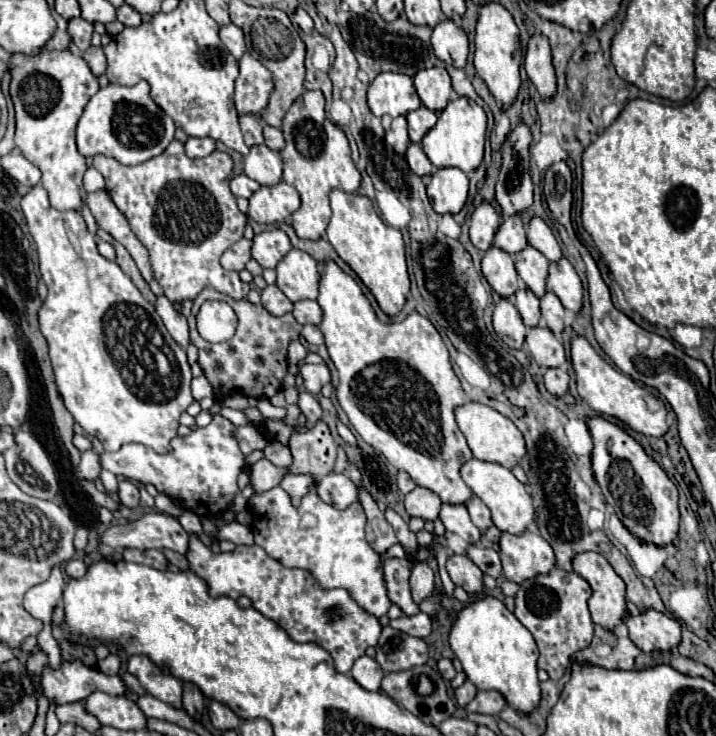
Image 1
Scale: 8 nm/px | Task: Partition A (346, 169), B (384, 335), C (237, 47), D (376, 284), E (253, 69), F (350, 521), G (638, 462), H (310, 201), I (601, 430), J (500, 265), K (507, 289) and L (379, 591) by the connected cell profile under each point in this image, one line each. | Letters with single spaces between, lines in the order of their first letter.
A H
B
C
D
E
F L
G I
J K

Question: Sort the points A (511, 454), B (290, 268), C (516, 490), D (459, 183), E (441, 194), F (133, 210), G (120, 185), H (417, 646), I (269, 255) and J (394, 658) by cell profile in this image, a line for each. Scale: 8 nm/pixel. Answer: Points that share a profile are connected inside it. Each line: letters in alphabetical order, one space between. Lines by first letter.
A
B
C
D E
F G
H J
I

